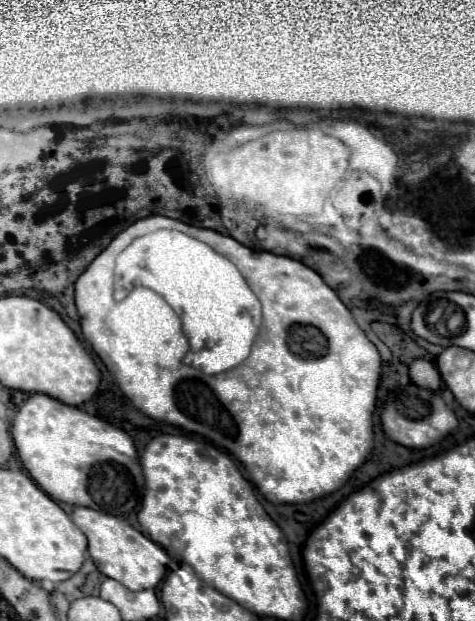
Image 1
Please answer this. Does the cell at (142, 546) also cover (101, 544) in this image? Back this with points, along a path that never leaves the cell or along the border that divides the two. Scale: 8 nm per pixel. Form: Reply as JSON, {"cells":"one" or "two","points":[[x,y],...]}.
{"cells":"one","points":[[121,544]]}

